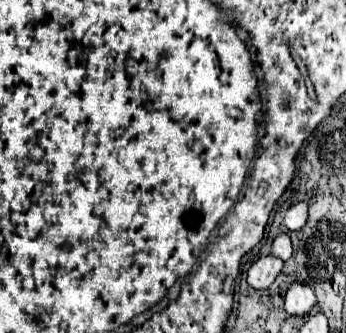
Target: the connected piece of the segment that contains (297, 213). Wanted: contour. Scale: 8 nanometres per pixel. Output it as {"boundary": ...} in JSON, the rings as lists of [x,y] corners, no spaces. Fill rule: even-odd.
{"boundary":[[[297,203],[291,205],[285,211],[285,225],[289,231],[299,231],[307,221],[307,203]]]}

